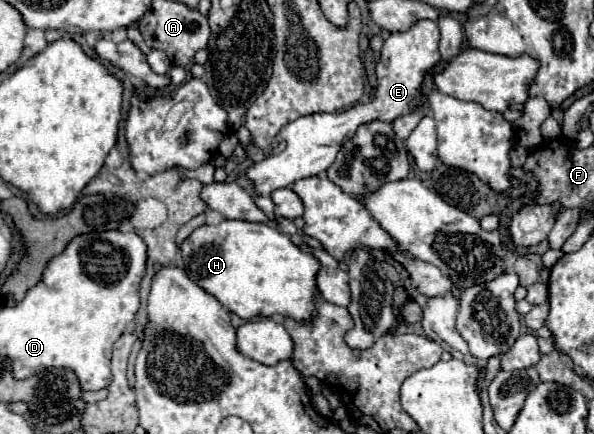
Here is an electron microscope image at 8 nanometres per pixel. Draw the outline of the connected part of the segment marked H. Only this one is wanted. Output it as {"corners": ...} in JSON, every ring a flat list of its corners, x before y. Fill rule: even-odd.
{"corners":[[225,219,219,225,201,225,183,241,181,255,187,277,207,293,217,297,221,305,225,305,241,319,283,315,283,317,293,317,295,321,309,321,309,317,313,317,313,301,315,301,313,277,317,275,319,269,317,259,301,251,277,227,265,223,231,221,231,219]]}

